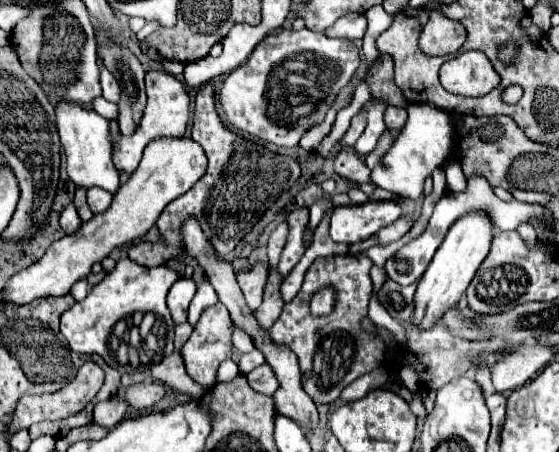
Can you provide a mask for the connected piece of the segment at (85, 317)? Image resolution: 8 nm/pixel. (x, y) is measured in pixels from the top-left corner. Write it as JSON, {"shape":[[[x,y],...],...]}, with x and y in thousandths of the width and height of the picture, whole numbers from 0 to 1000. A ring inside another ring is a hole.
{"shape":[[[231,569],[213,573],[206,595],[191,604],[191,613],[181,626],[174,626],[148,666],[138,666],[127,684],[120,684],[109,697],[109,737],[116,741],[131,777],[177,781],[202,816],[216,821],[216,808],[206,799],[202,781],[195,781],[195,746],[199,746],[202,719],[213,706],[231,701],[238,692],[277,692],[281,701],[293,706],[302,730],[309,730],[313,719],[299,688],[295,657],[317,617],[320,617],[320,604],[302,595],[299,586],[256,591],[234,577]]]}

